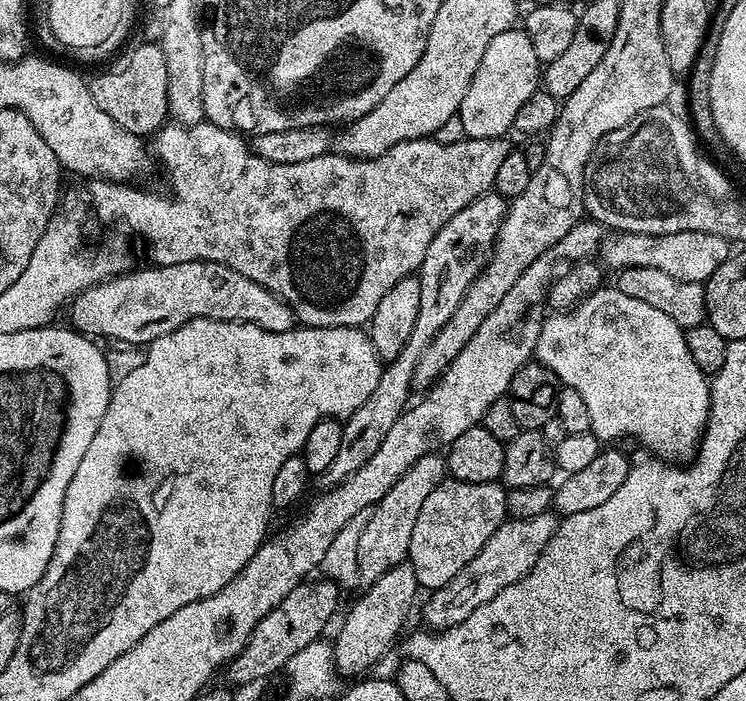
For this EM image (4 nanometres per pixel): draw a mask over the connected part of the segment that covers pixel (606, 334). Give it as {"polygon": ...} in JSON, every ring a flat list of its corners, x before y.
{"polygon":[[601,286,595,292,591,292,584,301,576,305,571,310,560,310,555,314,549,315,544,321,540,337,536,343,535,359,541,364,545,364,554,374,558,374,561,385,565,388,578,390,582,398,589,407,590,426,592,432,602,442,620,442,629,436,632,440,637,440,644,448,649,448,653,457,659,458,665,462,688,462,695,457,700,447,700,437,704,435,705,428,708,427,708,415,712,413,712,403,710,402,709,377,702,370,698,370,698,362,690,358,690,346,686,346,684,337,685,329,674,322,667,314,662,314,662,310,657,310,654,306,649,306,647,302,642,302,638,298,630,298,630,294,622,294,622,290,615,286]]}

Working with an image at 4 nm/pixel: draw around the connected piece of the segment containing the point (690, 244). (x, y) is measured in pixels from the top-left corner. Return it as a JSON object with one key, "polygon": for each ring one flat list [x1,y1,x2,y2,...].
{"polygon":[[622,232,605,239,602,245,603,263,615,270,625,268,650,268,652,270,666,270,666,274,678,278,682,282,704,284,712,277,714,270,722,266,730,255,729,241,718,234,705,232,679,232,678,234,638,234,637,232]]}

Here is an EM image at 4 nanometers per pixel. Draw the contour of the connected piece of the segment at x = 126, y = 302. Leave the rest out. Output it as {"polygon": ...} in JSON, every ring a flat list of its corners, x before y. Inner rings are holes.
{"polygon":[[195,260,151,267,144,268,141,272,128,270,123,274,117,274,75,296,66,312,66,316,72,319,71,327,93,338,105,336,108,340,121,340,124,344,141,346,150,345,158,338,162,338,162,334,170,334,178,330,178,326,198,318,241,320,243,324,257,324,271,332,288,332,297,327,296,315,292,313,285,300,274,295,266,286,258,286,258,282,238,274,232,268,227,268,225,264]]}

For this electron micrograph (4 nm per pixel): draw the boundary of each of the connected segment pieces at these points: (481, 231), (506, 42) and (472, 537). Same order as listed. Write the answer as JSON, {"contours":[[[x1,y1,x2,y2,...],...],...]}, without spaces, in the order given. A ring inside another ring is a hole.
{"contours":[[[495,190,485,192,477,200,470,202,470,206,458,210,458,214,454,214,454,218,450,218,450,222,446,222,446,226,438,230,438,234,434,234,434,242,430,242,418,269,422,290,418,306,418,322,414,322,414,331,410,333,406,346,402,346,402,354,398,354,385,365,373,393,343,423,340,449,332,465,320,475,323,487,336,487,361,469,380,449,387,431,407,409,410,402,408,398,414,390,412,387,414,369,418,366,422,350,426,350,434,334,438,334,438,330,442,330,442,326,450,322,450,316,454,314,454,310,458,310,458,304,462,302,462,298,470,290,480,271,487,266,492,247,496,244,500,223,504,221,505,211,505,197]],[[514,26,498,34,498,38,486,46,486,54,482,54,482,62,478,70,474,70,474,78,470,78,466,98,462,98,458,124,464,127,463,135,470,140,507,137,507,132,513,131,518,110,522,110,526,98,538,90,541,80,542,63,527,33]],[[445,478,427,496,422,510,418,510,418,522,414,534,410,534,408,560,421,589,435,590,446,586,486,546,486,542,502,526,506,517,508,492,500,482,462,482]]]}

